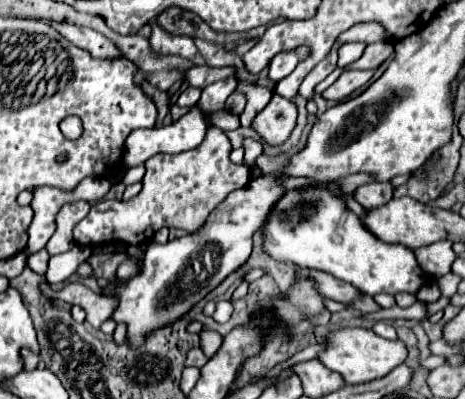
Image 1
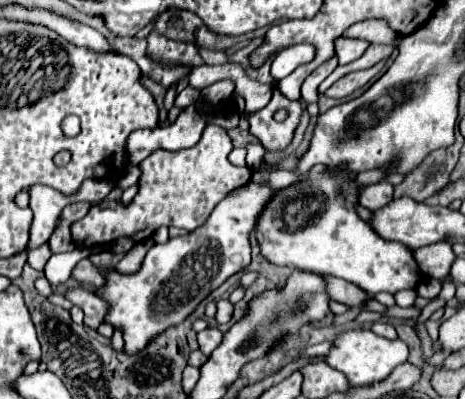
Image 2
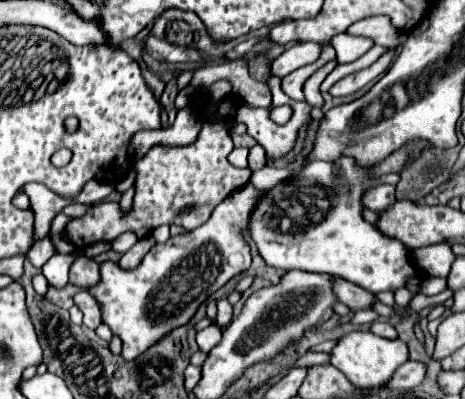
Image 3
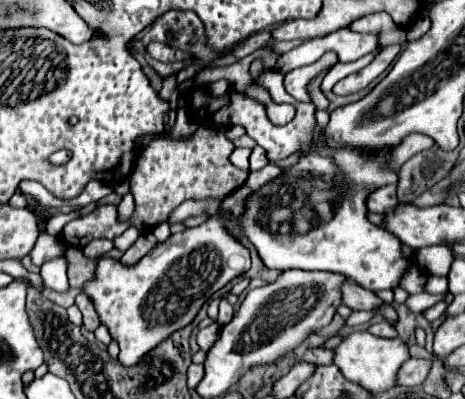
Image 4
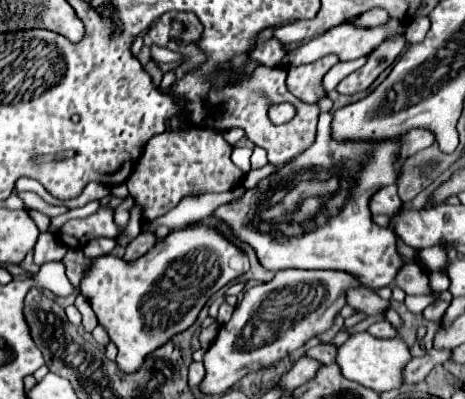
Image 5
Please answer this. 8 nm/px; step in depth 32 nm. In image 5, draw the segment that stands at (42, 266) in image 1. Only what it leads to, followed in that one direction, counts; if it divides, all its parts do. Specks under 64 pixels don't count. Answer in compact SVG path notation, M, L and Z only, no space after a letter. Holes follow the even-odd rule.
M40 234L38 236L38 242L34 246L34 264L42 266L44 262L50 262L50 260L58 260L58 258L64 258L66 254L66 244L54 236L54 234Z

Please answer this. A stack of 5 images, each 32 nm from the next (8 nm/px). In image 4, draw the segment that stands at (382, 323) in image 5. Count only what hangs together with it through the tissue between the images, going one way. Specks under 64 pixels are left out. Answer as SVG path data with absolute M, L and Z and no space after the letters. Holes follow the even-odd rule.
M378 320L378 322L370 324L368 332L372 332L374 336L380 336L380 338L396 338L394 326L390 322L386 322L386 320Z

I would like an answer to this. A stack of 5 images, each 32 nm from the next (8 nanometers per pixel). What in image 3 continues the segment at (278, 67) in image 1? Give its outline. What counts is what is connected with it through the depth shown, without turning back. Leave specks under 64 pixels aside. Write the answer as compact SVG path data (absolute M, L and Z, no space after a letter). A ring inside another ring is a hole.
M300 42L292 48L288 48L286 52L282 52L274 64L272 64L272 74L278 78L284 78L286 74L290 74L292 70L312 64L320 54L320 46L312 44L312 42Z

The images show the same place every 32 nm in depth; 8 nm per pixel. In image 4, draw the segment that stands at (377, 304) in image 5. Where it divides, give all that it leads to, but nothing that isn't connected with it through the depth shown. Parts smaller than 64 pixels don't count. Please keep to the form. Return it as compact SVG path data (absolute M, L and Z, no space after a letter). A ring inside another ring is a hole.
M344 282L340 286L340 294L342 294L342 302L350 310L376 310L380 304L384 304L374 292L368 292L366 288L360 288L358 284L352 282Z

